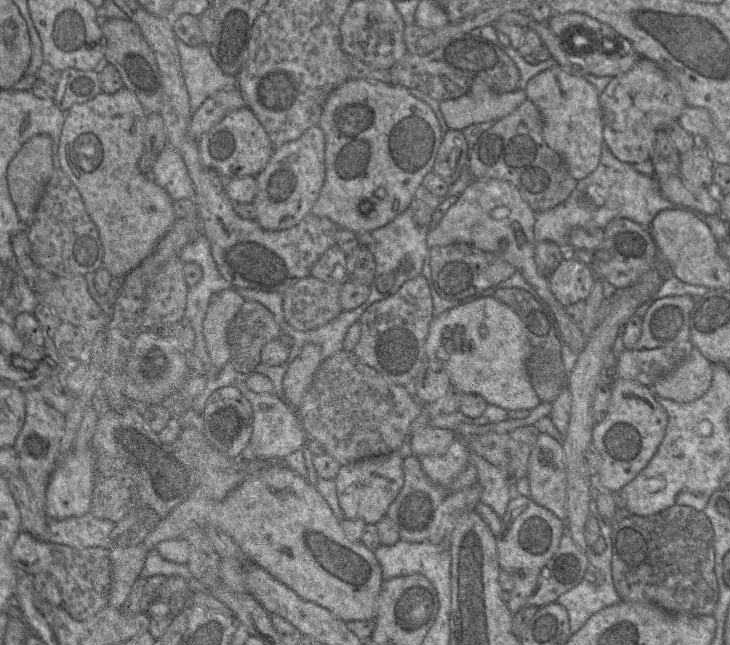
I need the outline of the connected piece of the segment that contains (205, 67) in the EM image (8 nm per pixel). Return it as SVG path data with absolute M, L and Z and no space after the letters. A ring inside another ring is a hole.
M178 38L177 47L192 114L216 93L237 88L238 77L223 72L212 56L210 45L192 47Z

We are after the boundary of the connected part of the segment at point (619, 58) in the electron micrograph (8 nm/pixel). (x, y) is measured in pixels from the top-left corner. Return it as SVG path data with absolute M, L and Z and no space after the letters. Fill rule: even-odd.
M619 37L617 48L611 53L604 53L590 48L581 50L586 58L579 58L579 67L584 73L594 76L615 77L629 71L641 58L634 50L630 41Z

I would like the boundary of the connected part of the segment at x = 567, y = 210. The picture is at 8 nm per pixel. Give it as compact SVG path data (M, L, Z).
M603 145L599 165L586 178L578 181L570 196L556 207L536 214L534 240L536 243L554 242L567 253L572 253L576 249L569 246L568 233L574 227L604 229L610 221L619 218L629 219L642 227L650 227L660 211L675 207L677 206L662 195L656 178L637 172L633 164L619 161Z

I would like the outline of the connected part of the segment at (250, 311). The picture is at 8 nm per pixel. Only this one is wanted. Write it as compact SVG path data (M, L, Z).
M245 300L227 332L230 361L234 368L245 375L254 372L261 363L263 347L277 339L280 333L279 324L264 305Z

